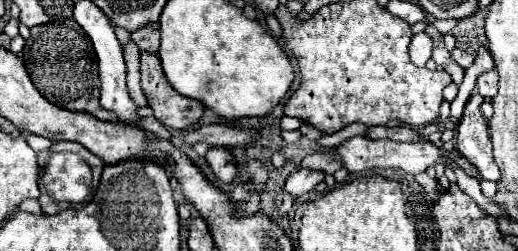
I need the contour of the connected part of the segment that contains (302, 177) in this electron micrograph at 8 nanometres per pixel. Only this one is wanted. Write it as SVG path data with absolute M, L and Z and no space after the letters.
M295 169L287 175L287 181L285 181L285 193L291 195L293 199L297 199L299 195L303 193L309 193L311 189L315 189L321 181L323 181L325 173L319 173L319 171L309 171L309 169Z

